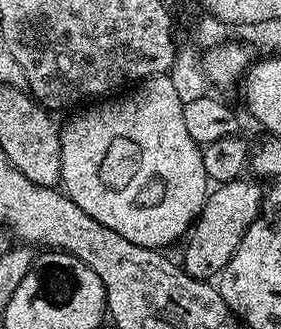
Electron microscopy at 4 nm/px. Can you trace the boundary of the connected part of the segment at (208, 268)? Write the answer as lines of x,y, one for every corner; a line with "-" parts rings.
240,178
220,183
212,187
203,203
203,209
195,217
195,223
186,237
181,267
193,278
210,281
218,277
223,267
233,258
237,246
241,246
241,238
245,238
245,230
259,216
263,208
265,188
258,179

